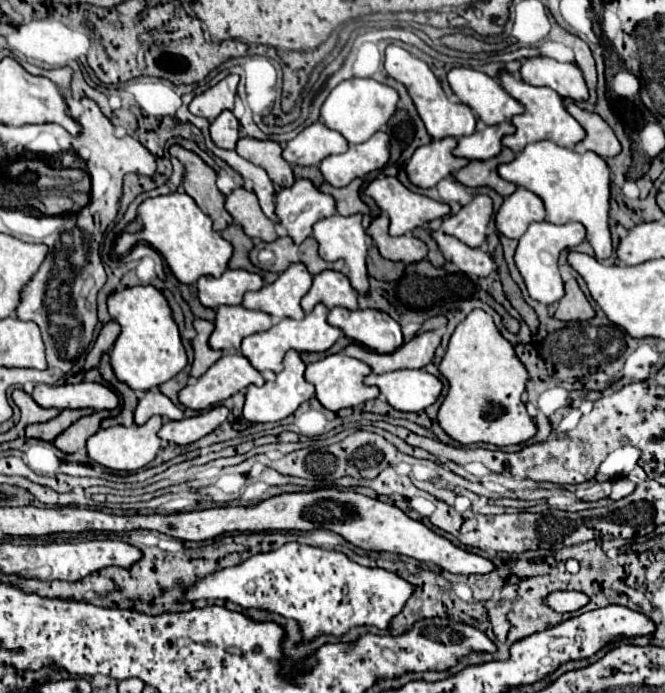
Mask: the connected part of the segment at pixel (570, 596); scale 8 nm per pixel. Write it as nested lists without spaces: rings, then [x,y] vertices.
[[[552,591],[542,601],[558,613],[568,613],[568,611],[576,611],[582,605],[586,605],[588,597],[584,593],[578,593],[578,591]]]

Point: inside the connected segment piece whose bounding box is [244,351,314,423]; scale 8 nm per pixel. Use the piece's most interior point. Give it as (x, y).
(275, 400)

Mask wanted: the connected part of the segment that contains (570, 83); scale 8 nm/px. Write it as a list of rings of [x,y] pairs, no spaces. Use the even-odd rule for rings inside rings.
[[[532,57],[522,63],[520,75],[524,83],[550,87],[564,99],[588,99],[588,87],[584,83],[582,71],[574,63],[560,63],[550,57]]]

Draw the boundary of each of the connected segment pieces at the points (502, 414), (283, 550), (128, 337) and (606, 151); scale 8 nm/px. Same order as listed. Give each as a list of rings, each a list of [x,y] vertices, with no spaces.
[[[474,309],[450,337],[446,355],[440,361],[440,373],[448,379],[450,391],[440,405],[438,423],[458,443],[492,443],[516,445],[536,435],[536,425],[526,413],[520,395],[528,381],[528,371],[514,355],[514,347],[494,325],[494,319]]]
[[[286,543],[276,551],[254,555],[242,565],[216,571],[190,587],[182,601],[224,597],[244,609],[268,609],[296,619],[302,625],[304,639],[310,641],[320,633],[340,637],[356,625],[386,629],[390,619],[402,611],[410,595],[412,585],[396,573],[378,567],[362,567],[350,561],[344,553],[324,551],[302,543]]]
[[[138,285],[114,291],[108,299],[108,313],[122,327],[114,347],[110,349],[110,363],[116,377],[130,389],[148,391],[150,387],[166,383],[186,367],[188,359],[180,341],[178,325],[166,297],[156,287]]]
[[[572,101],[566,103],[568,113],[584,127],[586,131],[586,139],[580,141],[574,151],[578,153],[586,153],[586,151],[594,151],[596,155],[608,159],[620,153],[620,143],[614,135],[614,131],[610,129],[610,125],[596,113],[588,113],[584,109],[580,109],[578,105],[574,105]]]

